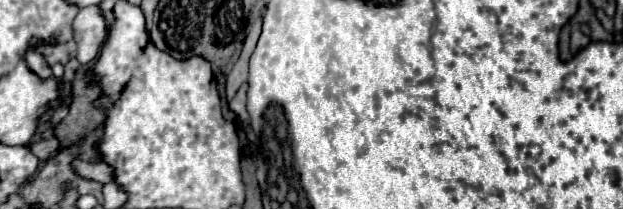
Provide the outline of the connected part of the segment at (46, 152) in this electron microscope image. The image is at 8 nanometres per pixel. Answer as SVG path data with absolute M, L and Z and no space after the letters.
M53 138L51 140L41 140L41 142L29 142L27 146L29 146L29 150L33 150L33 154L37 154L37 158L43 158L43 160L55 156L57 150L59 150L57 140L53 140Z

